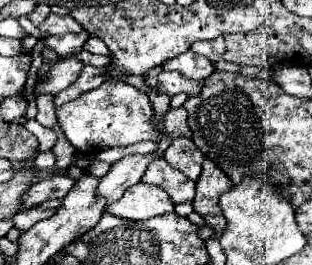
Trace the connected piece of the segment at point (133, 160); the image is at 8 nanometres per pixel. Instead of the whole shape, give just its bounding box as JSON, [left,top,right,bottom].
[96,153,160,205]

